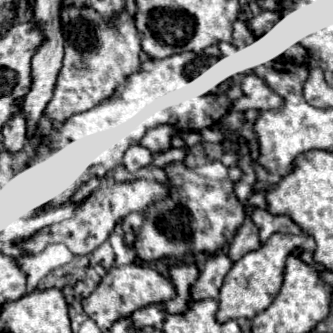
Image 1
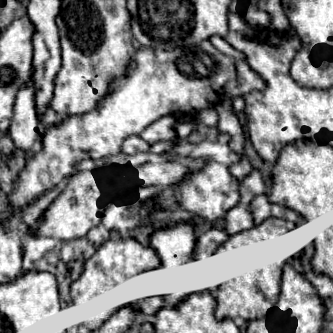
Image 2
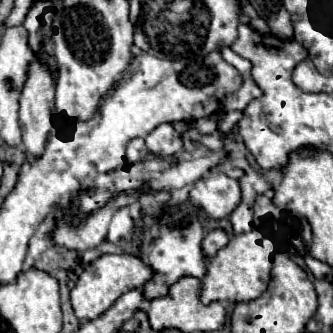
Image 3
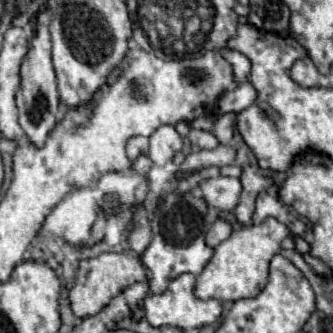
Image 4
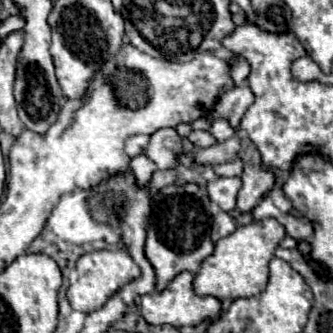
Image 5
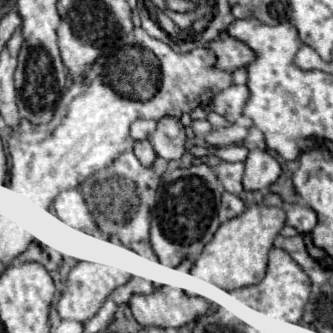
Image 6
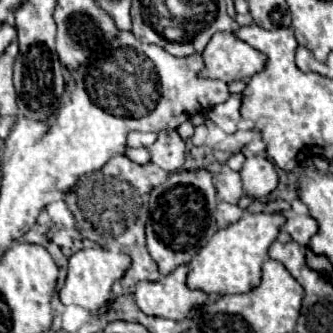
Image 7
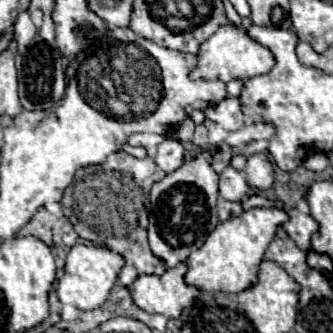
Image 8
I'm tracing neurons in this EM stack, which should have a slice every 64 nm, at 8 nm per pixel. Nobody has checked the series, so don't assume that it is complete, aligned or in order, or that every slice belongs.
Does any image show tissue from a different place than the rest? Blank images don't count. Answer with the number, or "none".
none

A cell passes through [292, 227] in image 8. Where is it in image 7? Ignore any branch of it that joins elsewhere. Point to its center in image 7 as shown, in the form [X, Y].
[301, 228]

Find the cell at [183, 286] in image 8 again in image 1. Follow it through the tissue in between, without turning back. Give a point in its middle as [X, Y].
[197, 332]

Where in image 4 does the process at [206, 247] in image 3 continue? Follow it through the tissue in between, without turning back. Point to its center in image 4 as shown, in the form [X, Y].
[221, 230]

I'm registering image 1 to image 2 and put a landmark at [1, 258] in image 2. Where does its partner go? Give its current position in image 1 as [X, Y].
[8, 270]

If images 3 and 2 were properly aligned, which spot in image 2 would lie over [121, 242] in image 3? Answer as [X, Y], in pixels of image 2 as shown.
[119, 223]

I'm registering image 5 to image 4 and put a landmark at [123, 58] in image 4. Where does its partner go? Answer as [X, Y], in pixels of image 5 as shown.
[118, 59]

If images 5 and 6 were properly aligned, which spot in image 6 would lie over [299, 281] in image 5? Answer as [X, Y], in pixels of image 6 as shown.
[300, 269]

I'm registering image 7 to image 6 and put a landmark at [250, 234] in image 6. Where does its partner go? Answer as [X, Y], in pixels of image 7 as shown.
[246, 244]

